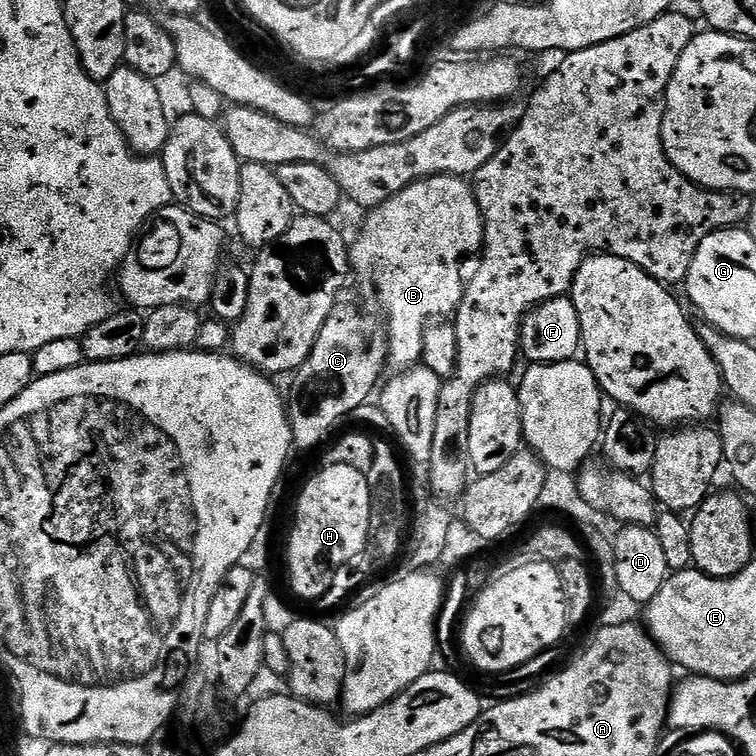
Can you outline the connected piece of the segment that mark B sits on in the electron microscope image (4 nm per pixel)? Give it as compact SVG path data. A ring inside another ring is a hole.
M425 176L407 184L398 194L367 213L364 225L351 241L348 249L350 268L360 272L364 280L372 283L380 308L388 312L388 363L392 370L417 367L424 354L424 331L441 318L451 317L464 297L466 272L460 269L463 260L479 257L484 247L484 220L480 217L480 204L472 193L471 183L462 176Z

